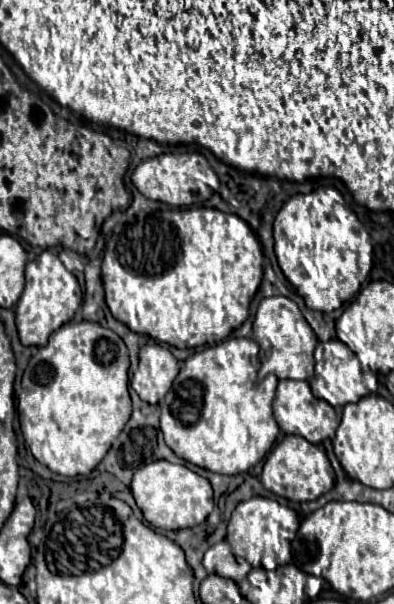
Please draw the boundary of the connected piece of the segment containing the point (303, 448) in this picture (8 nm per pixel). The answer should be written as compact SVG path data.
M286 435L266 457L264 469L260 475L262 485L276 493L278 497L290 501L312 501L328 493L334 487L334 469L321 445L312 445L310 441L298 435Z

